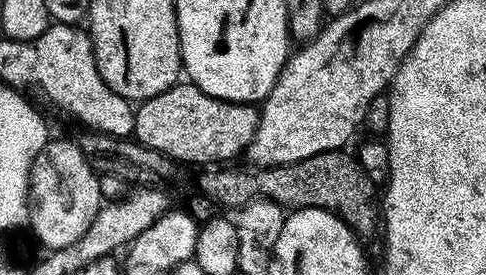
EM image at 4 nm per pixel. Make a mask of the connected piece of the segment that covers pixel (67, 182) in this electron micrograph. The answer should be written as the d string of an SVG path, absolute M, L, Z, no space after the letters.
M53 140L46 141L45 147L37 153L37 159L33 161L33 171L29 174L29 221L27 223L28 229L33 229L33 234L39 241L45 245L46 251L58 250L59 248L67 248L67 244L75 244L75 240L79 240L79 236L83 236L83 232L87 232L87 228L91 228L91 220L95 220L95 216L101 211L103 199L99 192L99 175L93 169L88 158L86 158L80 145L76 141L73 142L53 142Z

